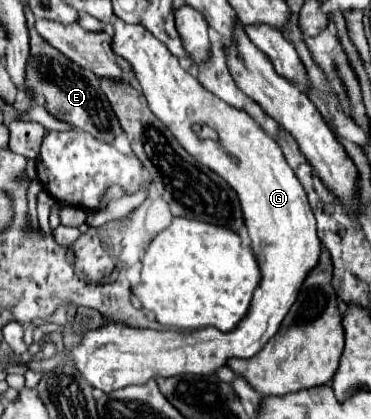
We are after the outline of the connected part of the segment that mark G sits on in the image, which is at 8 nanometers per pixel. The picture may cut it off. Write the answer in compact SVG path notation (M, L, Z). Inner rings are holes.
M116 20L112 46L118 56L130 62L150 110L164 122L166 128L170 128L182 148L186 148L190 156L194 156L200 164L206 164L236 190L262 278L254 290L248 314L230 332L204 328L182 334L172 330L158 332L148 328L124 328L122 324L104 324L96 330L84 330L74 324L74 330L80 336L80 346L70 354L82 376L106 394L128 384L146 384L148 380L166 376L210 376L218 368L226 366L226 362L234 356L254 356L262 350L266 340L278 332L280 322L294 304L306 274L318 264L320 256L316 220L306 192L294 170L288 166L280 146L260 128L260 124L256 124L254 118L240 108L234 108L208 92L144 26ZM192 124L206 124L214 128L218 132L218 140L198 140ZM232 156L236 156L238 162L232 162Z

